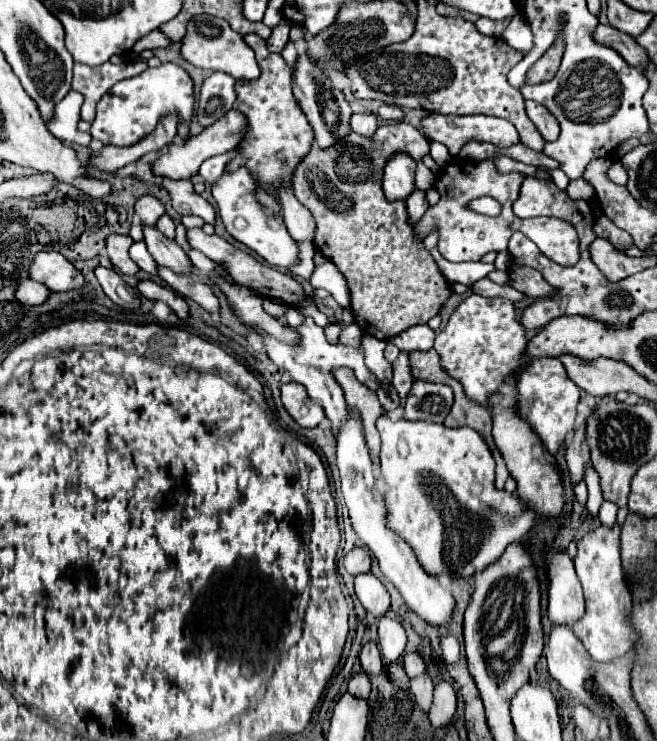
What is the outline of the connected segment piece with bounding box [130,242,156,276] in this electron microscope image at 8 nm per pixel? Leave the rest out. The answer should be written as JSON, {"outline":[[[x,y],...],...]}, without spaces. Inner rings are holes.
{"outline":[[[134,242],[132,248],[130,248],[130,256],[132,256],[132,260],[134,260],[142,270],[146,270],[148,274],[156,276],[156,262],[154,262],[154,258],[150,256],[150,252],[146,250],[146,244],[144,244],[144,242]]]}

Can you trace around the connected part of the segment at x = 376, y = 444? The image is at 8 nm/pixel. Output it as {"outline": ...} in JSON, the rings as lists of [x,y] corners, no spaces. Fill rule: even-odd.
{"outline":[[[340,366],[340,368],[334,368],[332,370],[332,376],[336,378],[336,382],[342,386],[344,390],[344,398],[346,398],[346,404],[350,408],[350,412],[354,414],[360,414],[360,420],[362,420],[362,432],[364,432],[364,438],[366,438],[366,446],[368,446],[368,452],[370,452],[370,458],[372,462],[378,466],[378,454],[380,454],[380,434],[376,430],[376,420],[384,414],[388,414],[378,396],[376,396],[376,390],[370,390],[366,388],[362,382],[356,380],[354,372],[346,366]]]}

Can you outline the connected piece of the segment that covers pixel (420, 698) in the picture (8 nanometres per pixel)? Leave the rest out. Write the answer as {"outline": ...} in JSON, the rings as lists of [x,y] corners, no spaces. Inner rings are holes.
{"outline":[[[422,674],[422,676],[418,676],[418,678],[412,678],[412,680],[410,680],[410,692],[412,692],[416,704],[418,704],[424,712],[428,712],[428,708],[430,708],[430,704],[432,704],[432,692],[434,692],[434,684],[432,684],[430,676],[428,676],[428,674]]]}

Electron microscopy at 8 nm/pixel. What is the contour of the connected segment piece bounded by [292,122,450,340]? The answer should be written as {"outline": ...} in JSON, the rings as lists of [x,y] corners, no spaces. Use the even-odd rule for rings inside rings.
{"outline":[[[408,122],[384,124],[378,126],[374,136],[350,136],[340,140],[330,148],[312,148],[302,162],[296,166],[292,176],[292,190],[302,206],[306,206],[316,222],[314,246],[320,254],[340,268],[340,272],[348,280],[350,288],[350,306],[354,312],[354,320],[362,328],[364,334],[374,334],[380,340],[390,340],[396,334],[408,330],[416,324],[426,324],[432,316],[438,314],[442,304],[448,300],[450,290],[448,280],[438,270],[438,264],[424,248],[422,240],[416,238],[414,226],[408,220],[406,202],[388,202],[382,192],[382,168],[380,160],[388,160],[394,152],[406,152],[417,162],[415,173],[415,186],[417,189],[427,191],[434,187],[435,174],[422,163],[422,158],[429,153],[430,142],[427,137],[418,132]]]}

